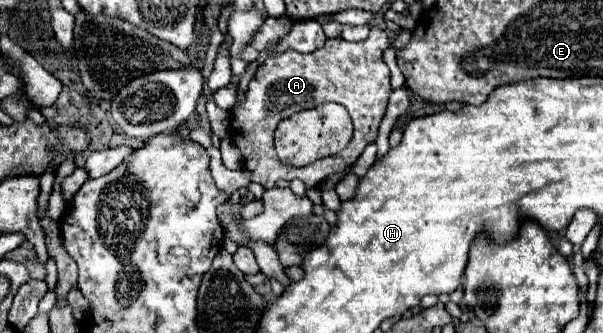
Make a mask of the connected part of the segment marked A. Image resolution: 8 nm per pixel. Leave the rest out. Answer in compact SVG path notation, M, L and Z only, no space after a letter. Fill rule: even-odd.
M371 26L371 34L363 42L347 42L343 38L333 38L311 54L287 50L277 58L267 58L251 78L243 106L231 108L233 142L241 150L245 158L245 168L251 170L253 182L259 182L265 188L273 188L279 178L299 178L307 188L317 188L331 174L347 172L355 164L359 154L365 150L365 146L375 142L377 128L385 116L387 102L391 96L391 74L389 66L383 60L383 52L389 46L391 42L387 32L377 26ZM325 102L337 102L345 106L353 120L355 130L347 148L343 148L335 156L327 156L301 168L283 164L277 158L273 146L273 132L277 128L277 122L295 112L315 108Z

